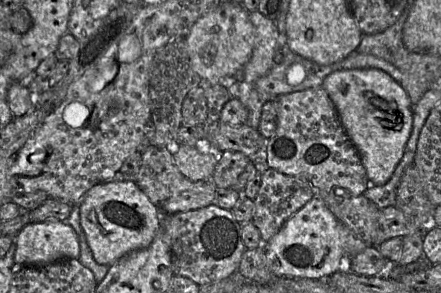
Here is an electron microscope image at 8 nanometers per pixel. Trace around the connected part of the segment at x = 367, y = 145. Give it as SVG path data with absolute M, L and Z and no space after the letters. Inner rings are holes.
M375 68L332 72L324 79L322 87L361 157L370 185L386 184L403 157L412 131L413 105L407 92L389 74Z

